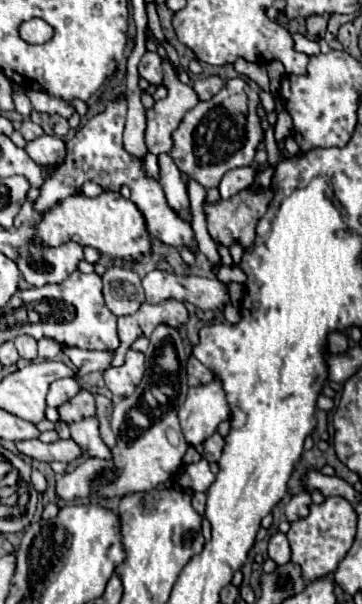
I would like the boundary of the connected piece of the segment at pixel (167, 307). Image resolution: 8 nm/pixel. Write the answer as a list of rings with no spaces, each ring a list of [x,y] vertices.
[[[170,298],[170,300],[164,300],[160,304],[144,302],[138,308],[138,312],[118,318],[120,348],[114,352],[114,360],[110,366],[114,366],[114,368],[120,366],[124,354],[130,350],[130,346],[136,342],[136,338],[140,338],[140,336],[148,338],[158,324],[180,328],[186,322],[188,322],[188,312],[180,300]]]

